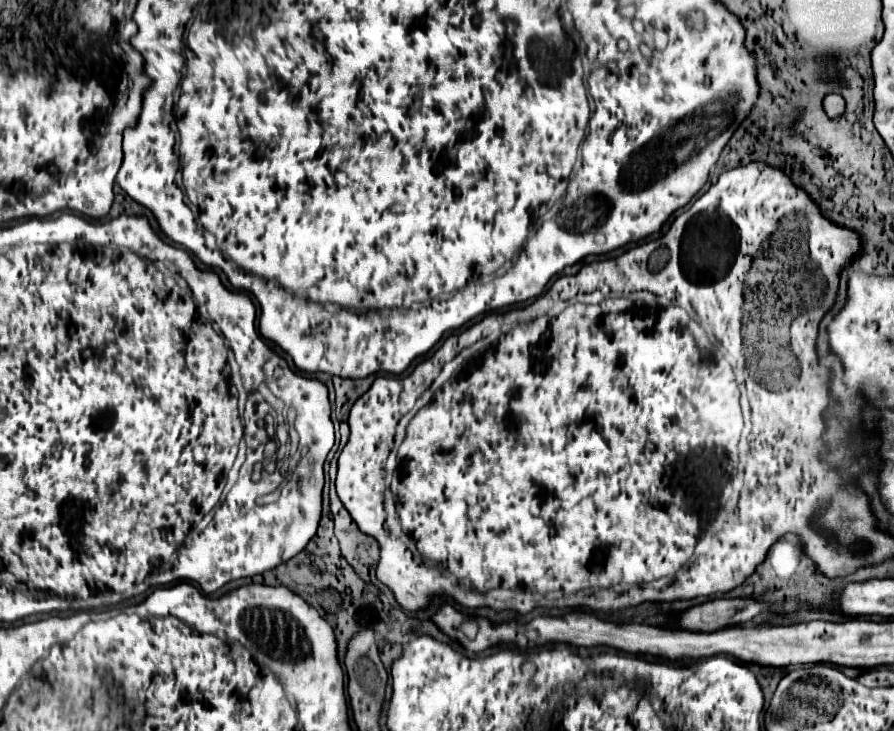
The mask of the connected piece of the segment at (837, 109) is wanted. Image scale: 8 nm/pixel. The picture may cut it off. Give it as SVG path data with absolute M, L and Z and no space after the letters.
M829 93L829 95L825 95L825 99L823 99L823 109L825 109L827 115L839 117L839 115L843 115L843 111L845 111L845 101L843 101L843 97L841 97L839 93Z

